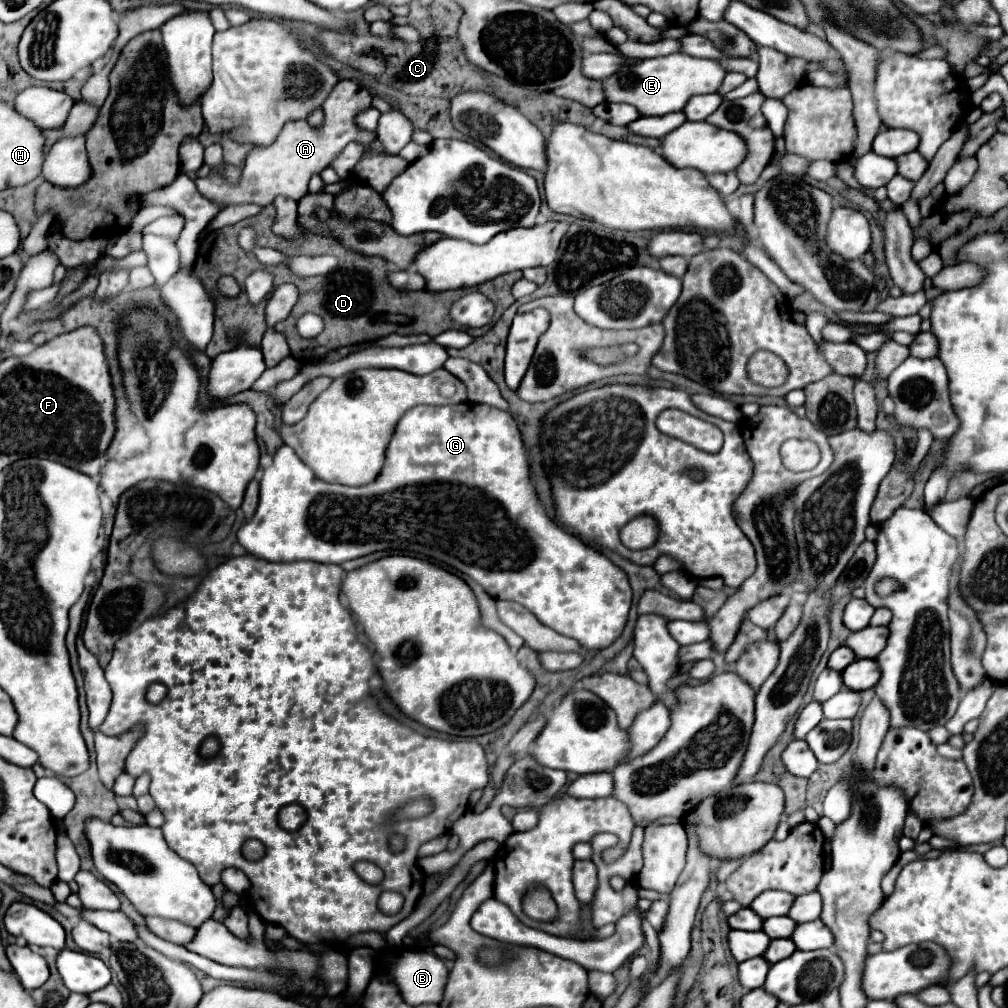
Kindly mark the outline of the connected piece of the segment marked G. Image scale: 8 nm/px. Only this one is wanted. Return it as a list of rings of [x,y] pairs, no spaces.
[[[458,404],[458,406],[416,406],[412,410],[408,410],[402,420],[396,426],[396,432],[390,440],[390,446],[386,450],[386,466],[382,470],[382,474],[378,476],[376,482],[368,484],[368,486],[358,486],[358,488],[350,488],[350,486],[340,486],[340,484],[328,484],[324,480],[318,480],[314,476],[314,472],[302,462],[298,460],[296,452],[282,444],[276,454],[272,456],[272,466],[268,466],[264,470],[264,478],[260,482],[260,504],[256,508],[256,514],[238,530],[238,542],[246,548],[248,554],[260,558],[260,560],[268,560],[268,562],[296,562],[296,560],[312,560],[312,562],[322,562],[322,564],[342,564],[346,560],[358,558],[358,556],[366,556],[378,550],[390,550],[396,552],[400,550],[402,554],[416,554],[416,556],[424,556],[430,560],[438,560],[444,562],[464,574],[468,574],[470,578],[474,578],[492,598],[496,600],[512,600],[518,602],[522,606],[526,606],[542,624],[554,628],[556,632],[578,640],[580,644],[584,644],[584,648],[592,648],[592,650],[602,650],[608,648],[624,630],[626,620],[628,620],[628,610],[632,604],[632,588],[628,584],[628,576],[624,570],[620,570],[608,556],[604,556],[602,552],[594,550],[592,546],[586,546],[582,540],[578,540],[576,536],[568,534],[566,530],[562,530],[556,522],[552,522],[552,518],[546,514],[546,508],[540,504],[536,490],[530,482],[530,468],[528,468],[528,460],[526,460],[526,450],[522,446],[522,438],[518,432],[516,422],[512,420],[512,416],[508,412],[502,412],[494,406],[488,404]]]

